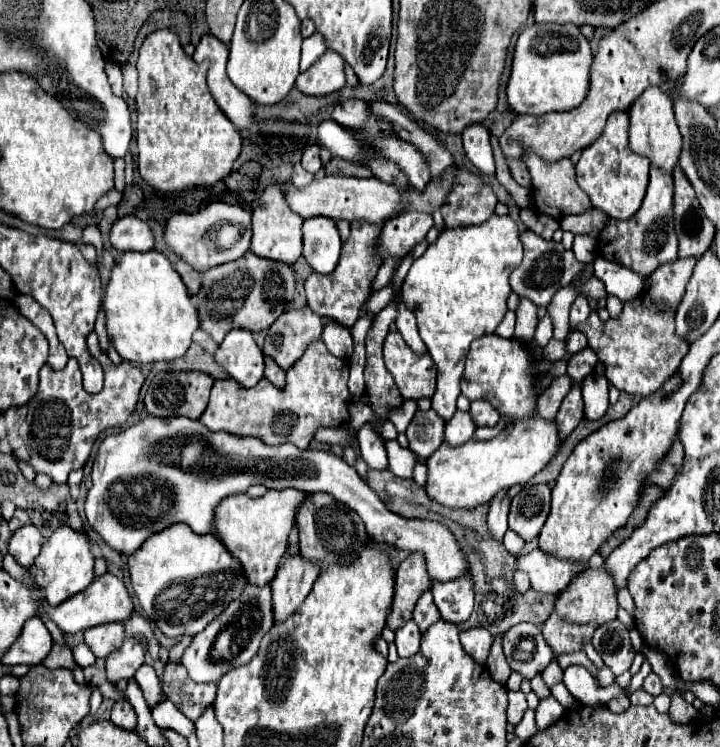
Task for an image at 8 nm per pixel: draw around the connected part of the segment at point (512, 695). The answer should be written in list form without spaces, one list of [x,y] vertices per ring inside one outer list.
[[[508,691],[508,709],[506,709],[506,717],[510,725],[518,725],[522,721],[524,711],[528,709],[526,705],[526,697],[522,691]]]

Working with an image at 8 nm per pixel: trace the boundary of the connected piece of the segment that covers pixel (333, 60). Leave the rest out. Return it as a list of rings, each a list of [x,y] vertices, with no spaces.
[[[326,51],[308,71],[300,73],[296,81],[296,87],[306,95],[330,95],[344,85],[344,59],[336,51]]]

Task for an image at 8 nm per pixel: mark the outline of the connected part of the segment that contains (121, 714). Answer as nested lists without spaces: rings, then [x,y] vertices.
[[[124,699],[116,701],[116,705],[112,707],[112,723],[126,731],[136,729],[136,713],[128,701],[124,701]]]

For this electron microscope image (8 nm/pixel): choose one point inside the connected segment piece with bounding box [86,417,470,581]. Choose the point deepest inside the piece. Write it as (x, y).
(134, 494)

